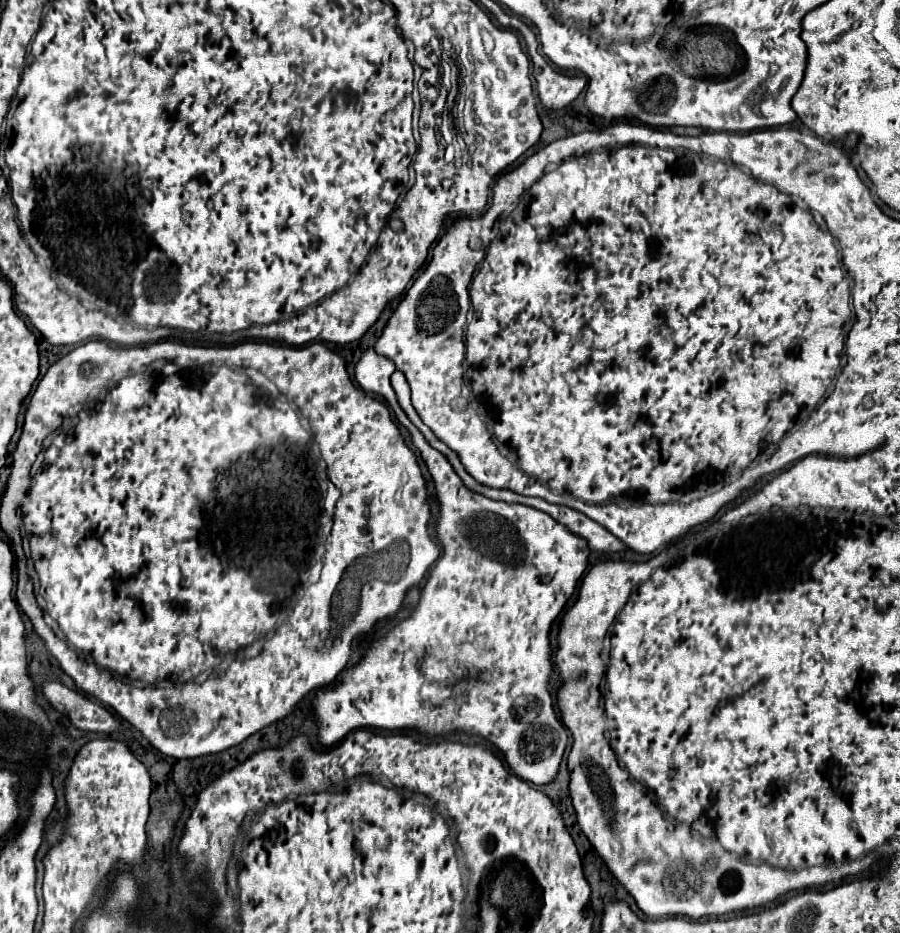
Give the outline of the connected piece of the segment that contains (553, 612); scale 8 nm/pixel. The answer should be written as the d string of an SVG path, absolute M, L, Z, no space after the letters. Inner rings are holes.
M367 349L355 367L355 379L367 395L379 395L387 401L397 421L411 433L413 445L419 449L435 481L435 495L439 503L435 533L443 547L443 555L429 573L427 583L421 589L421 599L411 615L399 625L385 631L381 637L367 639L361 645L363 653L359 663L343 671L341 679L335 685L315 693L311 711L319 729L317 741L325 747L331 747L339 743L349 731L355 731L359 727L375 727L385 731L417 729L421 735L427 737L463 731L467 735L479 735L493 743L503 753L507 765L519 779L535 783L537 787L549 785L557 779L559 765L567 747L567 731L555 715L551 697L553 661L549 633L553 621L567 605L577 587L577 581L587 569L591 549L583 537L571 533L565 525L557 523L547 513L519 503L493 501L467 489L457 473L453 473L449 461L445 461L445 457L437 453L437 449L433 449L425 441L425 437L421 437L419 429L399 407L389 381L393 371L393 361L377 355L373 349ZM467 671L475 671L479 675L471 683L465 683ZM425 681L430 681L433 687L451 685L451 697L445 699L441 707L423 703L419 689ZM456 689L461 689L467 697L467 707L459 707L459 699L455 697Z

